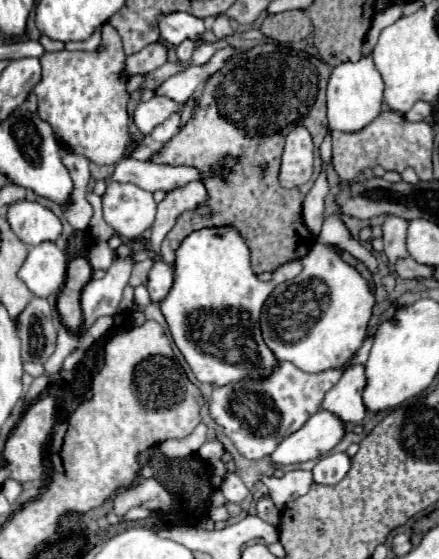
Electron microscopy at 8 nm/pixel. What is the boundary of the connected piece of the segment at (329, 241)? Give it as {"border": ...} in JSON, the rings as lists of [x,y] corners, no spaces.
{"border":[[[332,215],[324,225],[322,225],[322,233],[318,237],[318,241],[326,243],[326,245],[336,245],[336,247],[342,247],[344,251],[352,253],[358,261],[362,261],[370,273],[376,273],[378,271],[378,259],[372,255],[370,249],[366,249],[362,243],[358,243],[348,227],[342,223],[340,215]]]}

